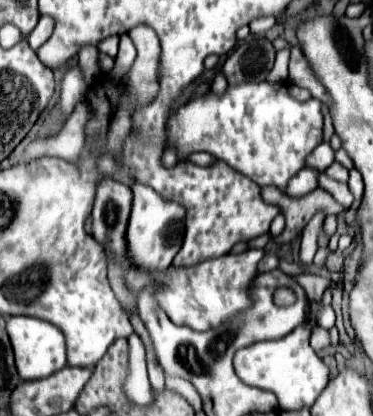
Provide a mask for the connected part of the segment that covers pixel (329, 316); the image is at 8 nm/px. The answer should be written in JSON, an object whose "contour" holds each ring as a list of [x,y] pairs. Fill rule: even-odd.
{"contour":[[[320,307],[317,312],[316,322],[325,329],[331,329],[335,325],[336,315],[332,307]]]}

